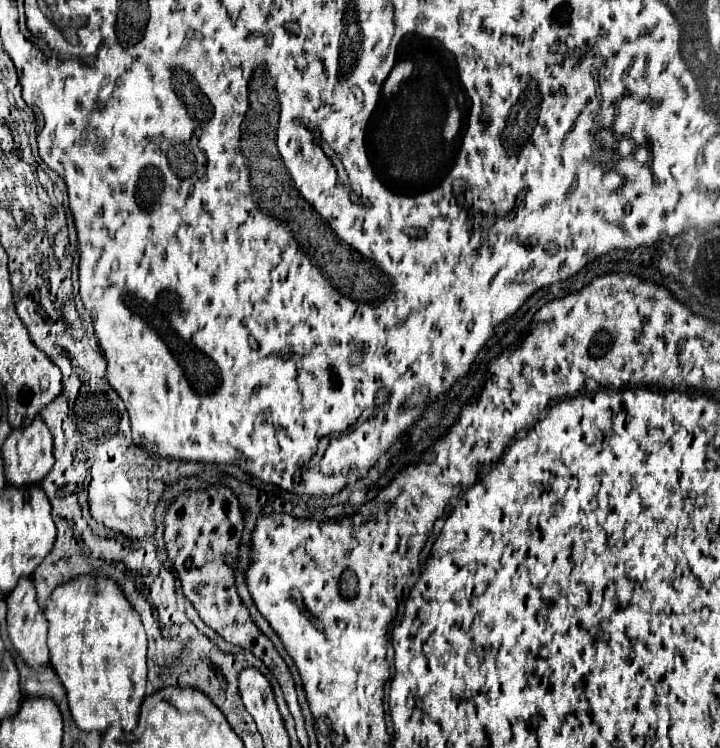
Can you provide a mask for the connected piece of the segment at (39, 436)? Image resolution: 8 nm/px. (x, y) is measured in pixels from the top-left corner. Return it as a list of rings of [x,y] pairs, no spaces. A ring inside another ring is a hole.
[[[35,416],[31,424],[15,428],[7,436],[1,456],[3,456],[3,464],[5,464],[5,478],[9,484],[13,484],[13,486],[39,484],[53,468],[53,438],[51,438],[47,424],[39,416]]]

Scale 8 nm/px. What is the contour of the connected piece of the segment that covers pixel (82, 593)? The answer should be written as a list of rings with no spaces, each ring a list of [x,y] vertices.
[[[77,576],[63,586],[57,586],[45,606],[49,622],[49,652],[51,668],[65,686],[71,716],[79,730],[105,732],[117,720],[119,724],[135,726],[147,684],[147,638],[139,614],[127,602],[119,584],[105,576]]]

